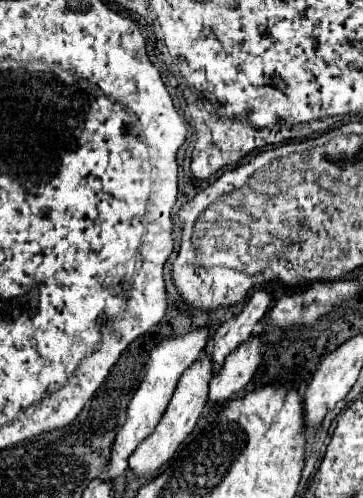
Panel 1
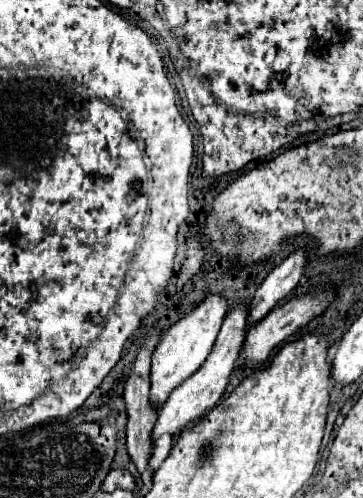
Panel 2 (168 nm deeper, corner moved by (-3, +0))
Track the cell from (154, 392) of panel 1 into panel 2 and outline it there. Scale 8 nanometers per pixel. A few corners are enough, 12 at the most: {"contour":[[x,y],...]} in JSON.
{"contour":[[208,294],[152,356],[152,404],[208,358],[228,304]]}

